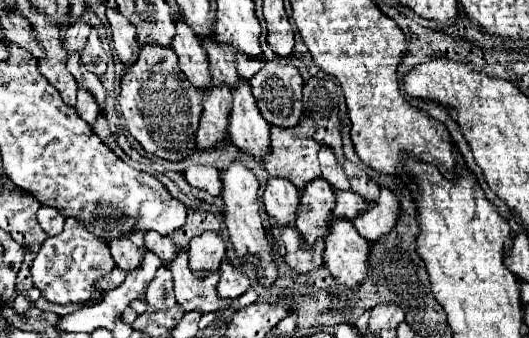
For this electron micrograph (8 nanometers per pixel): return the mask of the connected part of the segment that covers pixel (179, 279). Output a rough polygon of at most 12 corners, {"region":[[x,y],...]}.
{"region":[[187,253],[169,265],[177,303],[215,313],[233,305],[217,295],[219,273],[199,279]]}

